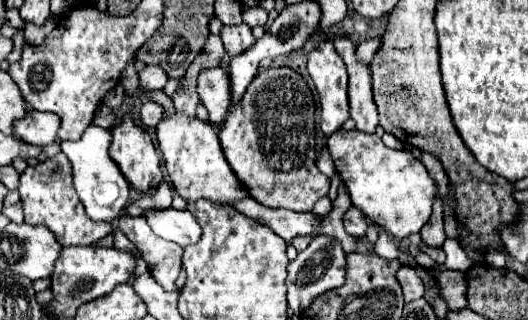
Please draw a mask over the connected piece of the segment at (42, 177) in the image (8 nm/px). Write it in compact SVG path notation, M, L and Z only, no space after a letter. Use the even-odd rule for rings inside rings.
M57 154L57 158L49 158L35 168L27 166L27 170L21 174L19 194L25 208L25 222L45 224L61 246L91 246L113 232L111 224L93 222L85 214L85 208L75 196L75 188L71 184L71 164L63 154Z

